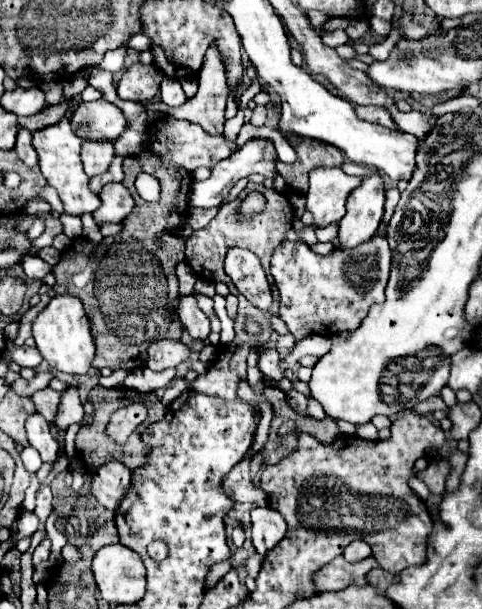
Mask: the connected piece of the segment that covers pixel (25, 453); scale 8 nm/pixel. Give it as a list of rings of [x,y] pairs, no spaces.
[[[25,446],[21,450],[21,458],[23,458],[23,464],[25,464],[27,472],[31,472],[31,474],[35,474],[39,470],[39,466],[43,464],[41,456],[37,456],[37,450],[33,450],[33,446]]]

